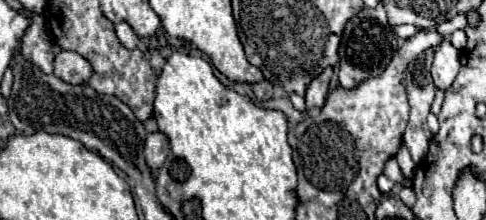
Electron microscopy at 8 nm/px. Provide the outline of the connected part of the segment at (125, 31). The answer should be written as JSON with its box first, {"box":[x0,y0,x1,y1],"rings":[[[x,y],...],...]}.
{"box":[116,22,138,50],"rings":[[[126,22],[116,24],[116,34],[118,34],[118,40],[122,42],[122,46],[126,46],[128,50],[134,50],[134,48],[136,48],[138,36],[134,34],[134,30],[132,30]]]}

